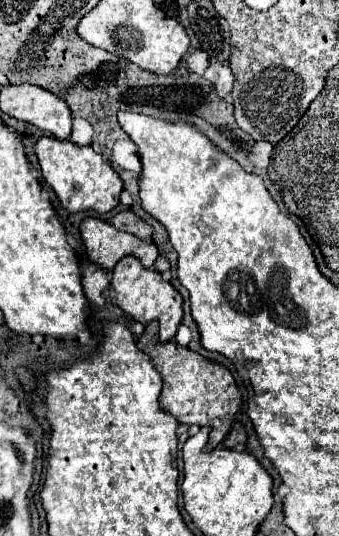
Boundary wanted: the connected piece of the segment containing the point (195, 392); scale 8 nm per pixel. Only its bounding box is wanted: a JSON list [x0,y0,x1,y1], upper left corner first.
[138,321,242,451]

